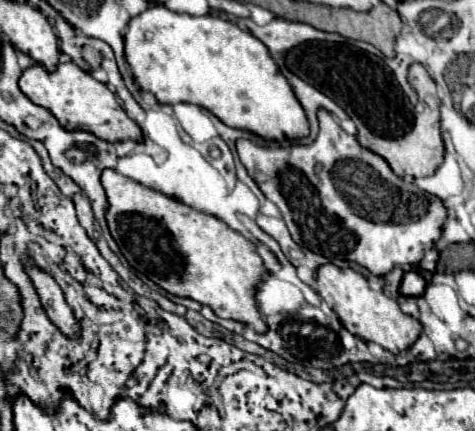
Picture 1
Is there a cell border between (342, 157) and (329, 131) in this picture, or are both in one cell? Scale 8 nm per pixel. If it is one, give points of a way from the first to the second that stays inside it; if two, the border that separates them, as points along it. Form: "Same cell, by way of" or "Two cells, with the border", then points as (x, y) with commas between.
Same cell, by way of (342, 153)

